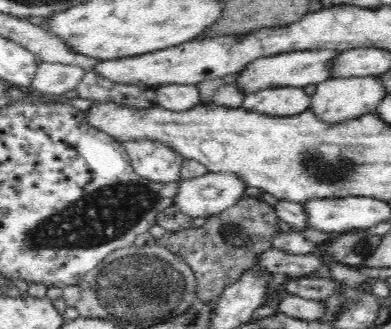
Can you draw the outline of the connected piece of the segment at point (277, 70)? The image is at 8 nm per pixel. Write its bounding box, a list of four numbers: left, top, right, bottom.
[233,49,340,94]

